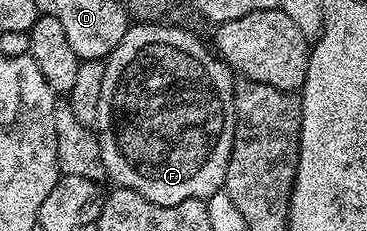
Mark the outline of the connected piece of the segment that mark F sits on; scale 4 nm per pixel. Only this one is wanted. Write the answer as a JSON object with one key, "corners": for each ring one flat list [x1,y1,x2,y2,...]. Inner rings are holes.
{"corners":[[134,24,127,30,124,40,116,44,110,57,105,59,104,84,100,84,100,112,96,123,96,133,100,140,100,156,106,169,106,178,114,181,115,187,123,186,132,192,140,192,152,204,180,204,184,200,193,198,211,198,216,191,223,189,226,184,226,169,232,152,234,139,234,84,235,75,221,57,206,51,201,37,192,35,186,30,171,26,151,26,149,24]]}

